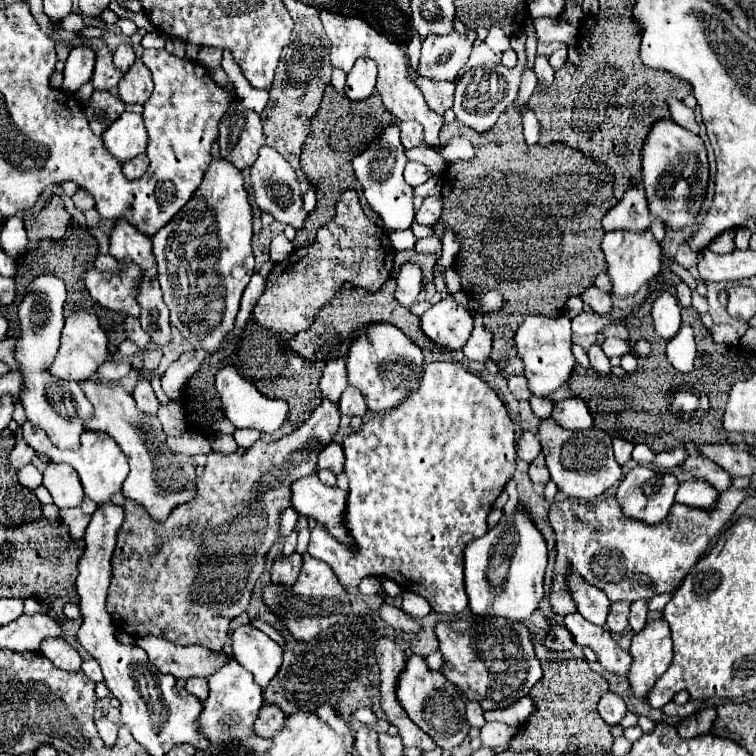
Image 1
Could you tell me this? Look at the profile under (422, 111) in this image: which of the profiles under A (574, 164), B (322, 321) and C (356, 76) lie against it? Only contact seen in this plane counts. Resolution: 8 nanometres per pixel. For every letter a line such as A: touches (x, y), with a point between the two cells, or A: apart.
A: touches (439, 134)
B: apart
C: touches (374, 64)

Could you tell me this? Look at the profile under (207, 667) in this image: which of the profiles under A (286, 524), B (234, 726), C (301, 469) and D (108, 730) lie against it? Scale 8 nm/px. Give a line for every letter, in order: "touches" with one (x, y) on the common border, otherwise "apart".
A: apart
B: touches (219, 667)
C: touches (179, 644)
D: apart

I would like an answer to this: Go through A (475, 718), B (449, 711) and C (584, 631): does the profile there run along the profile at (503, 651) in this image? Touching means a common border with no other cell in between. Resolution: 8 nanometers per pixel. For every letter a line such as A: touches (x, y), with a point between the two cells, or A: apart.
A: touches (477, 703)
B: touches (453, 683)
C: apart

